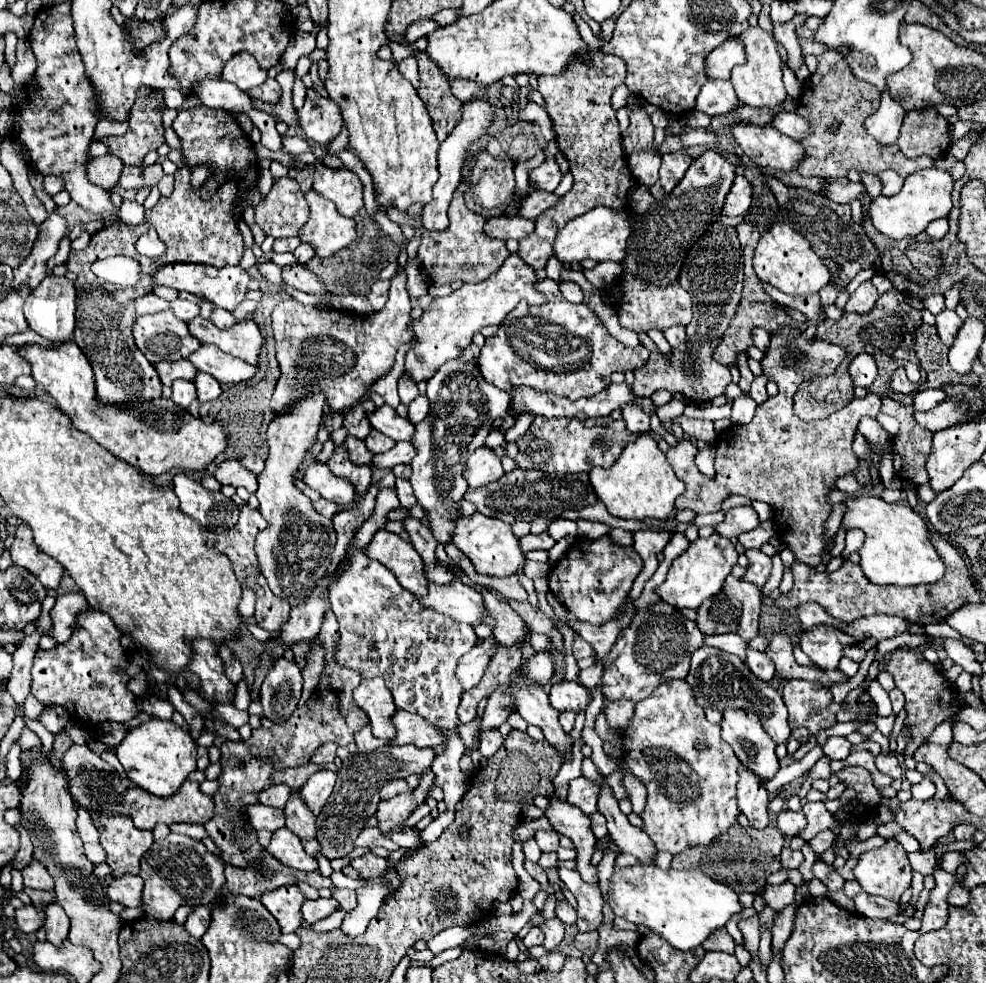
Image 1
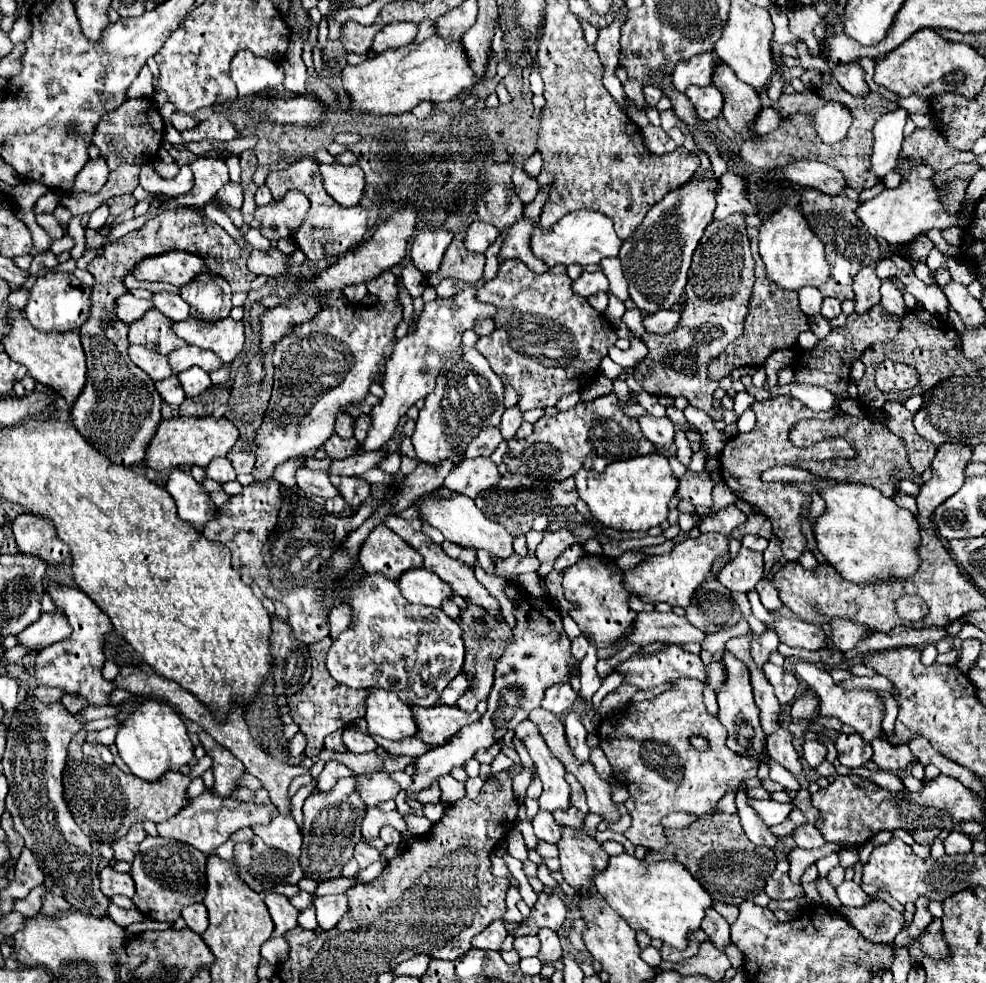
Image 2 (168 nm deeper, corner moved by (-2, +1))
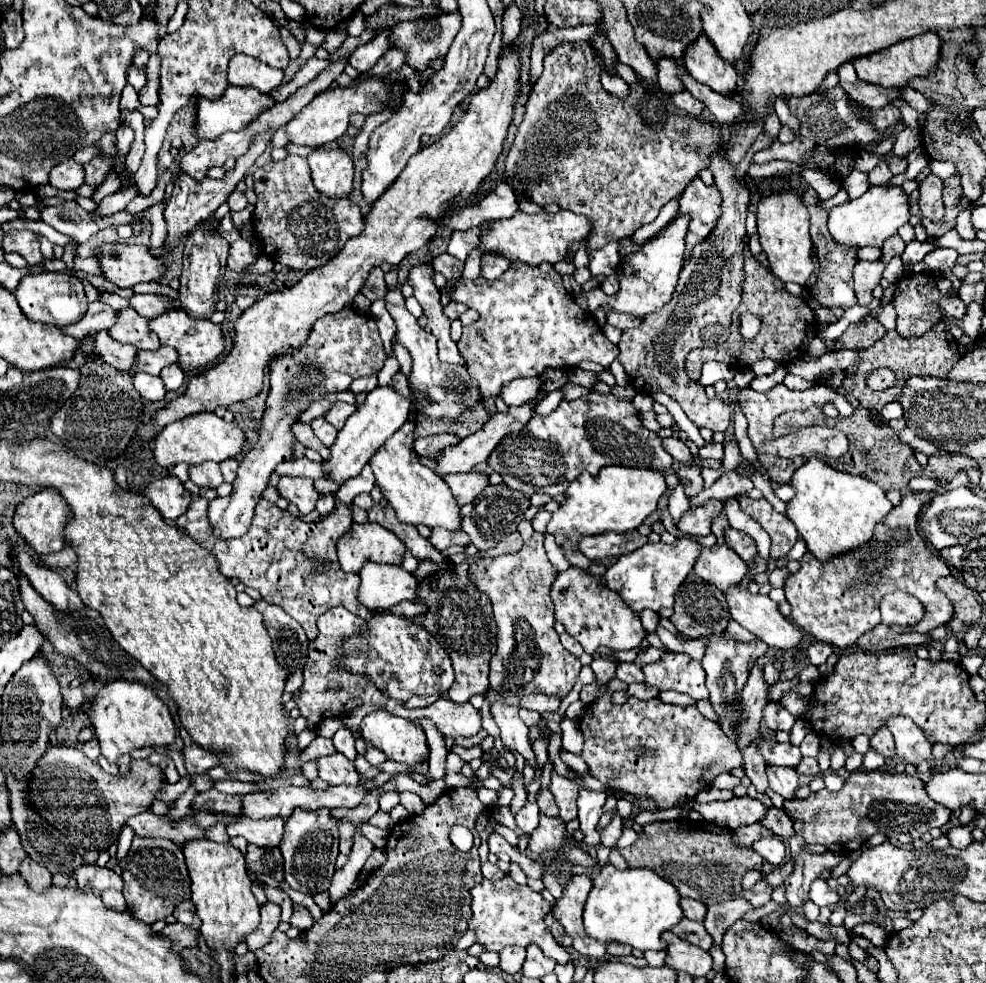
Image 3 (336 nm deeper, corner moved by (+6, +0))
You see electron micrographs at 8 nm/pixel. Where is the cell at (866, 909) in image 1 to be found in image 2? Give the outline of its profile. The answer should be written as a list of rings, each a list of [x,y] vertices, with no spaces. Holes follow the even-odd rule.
[[[854,880],[850,882],[842,882],[838,888],[836,888],[836,894],[840,898],[840,902],[844,906],[866,906],[872,902],[870,894],[862,890],[862,886],[858,886]]]

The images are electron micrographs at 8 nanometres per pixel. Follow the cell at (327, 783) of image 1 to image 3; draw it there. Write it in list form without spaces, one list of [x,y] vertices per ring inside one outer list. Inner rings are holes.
[[[342,753],[320,757],[316,761],[318,761],[320,777],[326,783],[330,783],[330,785],[358,785],[360,783],[358,769]]]

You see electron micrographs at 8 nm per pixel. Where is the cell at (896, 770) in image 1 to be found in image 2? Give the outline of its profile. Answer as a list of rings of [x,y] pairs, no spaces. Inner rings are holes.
[[[876,738],[870,742],[874,748],[874,756],[872,760],[888,772],[902,772],[908,768],[908,764],[912,762],[912,752],[908,746],[902,744],[890,744],[888,740]]]

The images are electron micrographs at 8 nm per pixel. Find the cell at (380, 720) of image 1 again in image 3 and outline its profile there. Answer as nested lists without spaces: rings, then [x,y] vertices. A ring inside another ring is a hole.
[[[376,711],[364,717],[360,725],[362,737],[380,749],[386,759],[416,767],[428,759],[428,743],[416,725],[408,719],[394,717],[388,711]]]

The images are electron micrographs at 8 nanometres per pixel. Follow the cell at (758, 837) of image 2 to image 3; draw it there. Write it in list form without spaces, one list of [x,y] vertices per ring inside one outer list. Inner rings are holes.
[[[768,837],[768,839],[760,839],[754,845],[754,851],[760,853],[764,857],[764,861],[768,861],[774,867],[780,867],[786,863],[786,847],[780,839],[776,837]]]

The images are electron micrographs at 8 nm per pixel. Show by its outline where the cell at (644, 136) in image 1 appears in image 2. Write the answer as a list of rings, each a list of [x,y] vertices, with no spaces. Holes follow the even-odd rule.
[[[626,82],[626,84],[624,84],[624,92],[626,92],[626,96],[636,104],[636,108],[638,108],[640,112],[646,112],[646,100],[644,100],[642,84],[640,84],[640,82]]]

